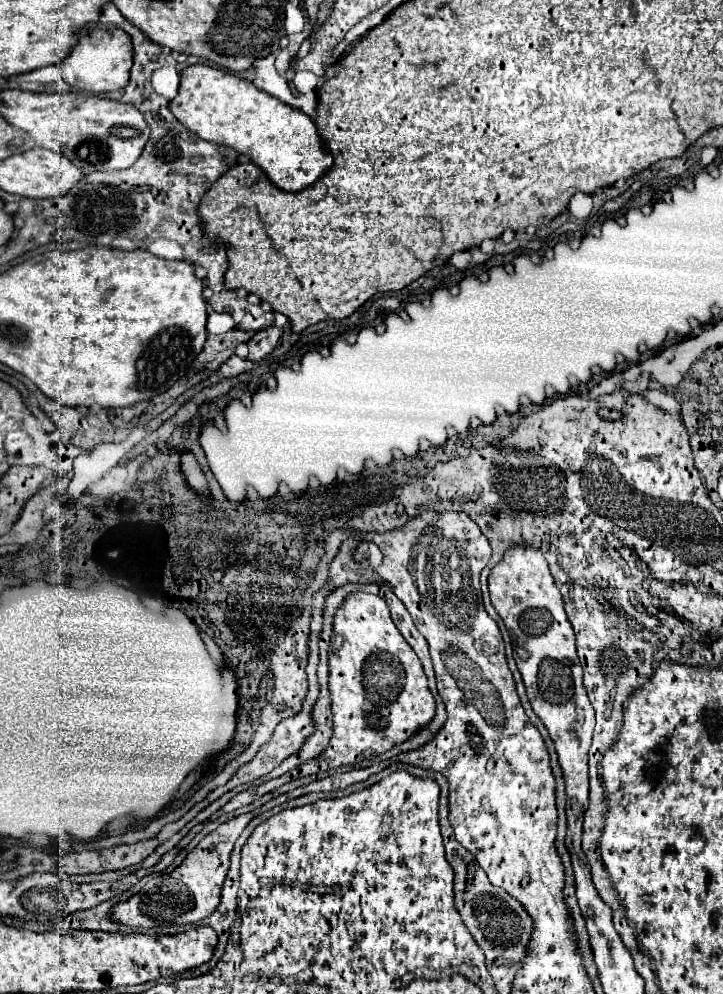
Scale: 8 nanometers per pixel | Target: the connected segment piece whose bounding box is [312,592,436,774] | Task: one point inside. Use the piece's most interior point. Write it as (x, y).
(379, 695)

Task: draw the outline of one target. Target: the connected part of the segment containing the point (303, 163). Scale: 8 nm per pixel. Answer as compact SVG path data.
M194 64L182 70L178 94L168 108L180 124L202 140L228 144L238 154L248 156L280 190L300 192L332 166L332 156L320 142L320 134L310 116L220 68Z

